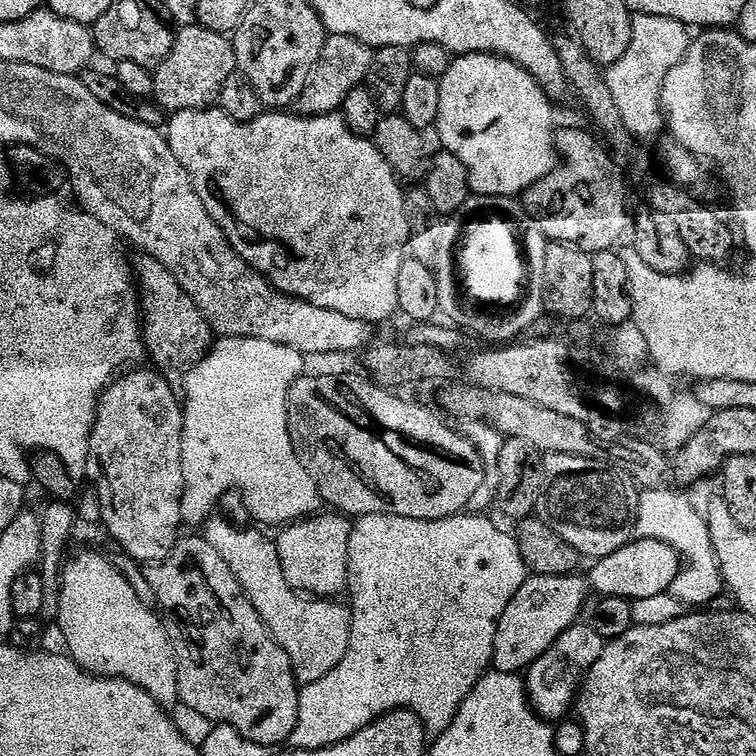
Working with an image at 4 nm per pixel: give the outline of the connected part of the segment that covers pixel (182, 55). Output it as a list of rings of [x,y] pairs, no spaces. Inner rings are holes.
[[[195,22],[189,24],[189,28],[176,32],[176,41],[170,54],[155,69],[152,77],[155,103],[168,114],[186,110],[199,112],[213,107],[220,99],[226,78],[238,71],[236,51],[225,33],[206,30]]]

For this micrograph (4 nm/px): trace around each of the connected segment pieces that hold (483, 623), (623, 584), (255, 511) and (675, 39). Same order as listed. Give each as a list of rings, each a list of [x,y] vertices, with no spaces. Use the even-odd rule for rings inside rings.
[[[375,512],[373,516],[361,516],[353,523],[350,542],[348,543],[348,590],[350,611],[352,614],[352,633],[346,654],[330,674],[318,678],[318,682],[305,684],[300,688],[298,702],[298,718],[296,725],[289,733],[286,744],[289,749],[325,748],[330,744],[337,744],[352,736],[362,726],[385,716],[387,712],[394,712],[398,708],[408,708],[424,723],[427,735],[435,738],[448,729],[450,721],[458,714],[460,704],[472,692],[472,687],[480,681],[480,677],[489,671],[494,650],[494,634],[498,630],[498,622],[510,606],[510,598],[518,594],[518,590],[526,579],[526,569],[522,562],[522,554],[516,545],[515,535],[511,531],[503,532],[492,520],[487,520],[484,514],[468,516],[447,516],[441,520],[415,520],[401,516],[383,516]]]
[[[636,538],[631,544],[622,546],[622,550],[604,556],[591,565],[592,584],[600,596],[617,596],[630,601],[654,598],[654,594],[667,592],[680,572],[681,563],[679,552],[675,552],[666,542]]]
[[[225,336],[223,338],[217,339],[215,343],[213,343],[212,351],[209,352],[207,358],[202,362],[198,362],[190,369],[187,373],[186,379],[188,381],[184,384],[184,392],[182,388],[182,407],[184,410],[184,429],[182,430],[182,478],[184,479],[184,493],[182,494],[182,498],[180,499],[180,505],[182,506],[182,521],[185,525],[188,524],[196,524],[196,526],[203,525],[204,521],[208,519],[209,516],[213,515],[216,503],[219,502],[220,499],[223,498],[224,492],[228,492],[231,488],[237,488],[240,491],[240,496],[244,499],[244,504],[248,507],[248,512],[253,516],[255,523],[260,526],[268,526],[264,524],[276,524],[275,526],[287,526],[297,520],[302,520],[310,516],[317,515],[321,511],[322,501],[320,499],[320,491],[318,490],[318,486],[314,486],[314,478],[310,478],[310,474],[306,474],[306,466],[302,466],[302,462],[298,458],[298,454],[294,450],[294,446],[290,442],[290,430],[288,429],[288,391],[290,390],[290,386],[294,383],[297,378],[302,375],[305,371],[304,364],[306,364],[305,357],[301,356],[298,350],[294,350],[290,346],[278,346],[278,342],[262,342],[258,338],[234,338],[233,336]]]
[[[633,15],[630,47],[626,54],[622,54],[622,58],[618,58],[618,62],[606,68],[606,83],[610,86],[610,94],[614,94],[618,114],[622,114],[622,122],[626,122],[626,130],[630,130],[632,136],[652,136],[659,128],[665,127],[666,121],[660,106],[662,86],[670,70],[674,70],[674,66],[678,66],[678,62],[682,62],[688,52],[688,32],[689,25],[674,18]]]

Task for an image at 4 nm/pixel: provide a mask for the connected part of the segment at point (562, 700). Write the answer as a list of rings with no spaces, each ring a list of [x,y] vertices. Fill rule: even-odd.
[[[577,622],[569,626],[560,637],[542,654],[542,658],[535,660],[526,670],[526,687],[528,700],[532,703],[532,709],[543,720],[557,722],[567,712],[571,713],[574,701],[578,695],[578,689],[584,679],[584,675],[598,662],[606,641],[587,622]]]

